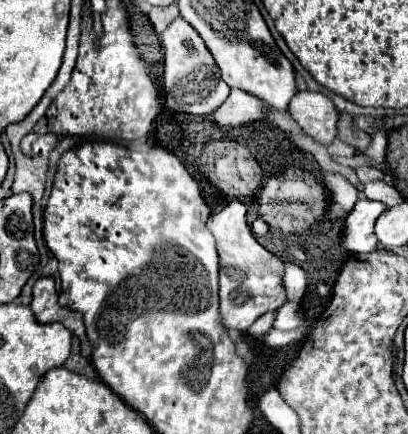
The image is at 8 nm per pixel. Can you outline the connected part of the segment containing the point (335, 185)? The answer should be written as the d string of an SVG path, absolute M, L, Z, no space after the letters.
M327 171L323 175L323 185L327 187L331 207L327 209L329 217L347 217L347 213L353 209L353 205L359 199L359 189L351 185L343 175Z

